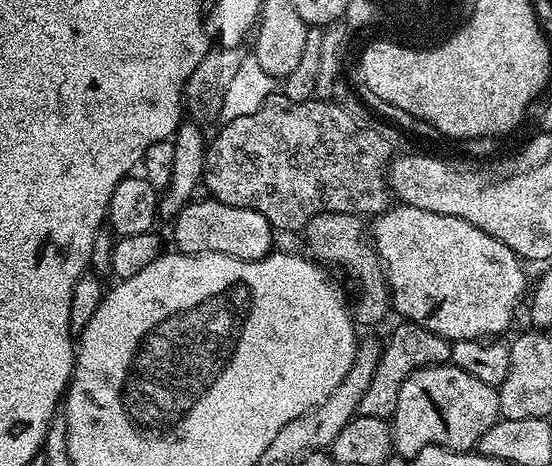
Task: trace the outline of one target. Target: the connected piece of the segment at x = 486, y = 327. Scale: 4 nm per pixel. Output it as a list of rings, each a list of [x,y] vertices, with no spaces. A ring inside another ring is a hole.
[[[393,206],[372,221],[371,239],[373,247],[377,250],[377,255],[381,257],[385,270],[385,280],[389,283],[389,299],[392,311],[394,313],[398,312],[402,321],[423,326],[427,330],[439,334],[444,340],[452,342],[455,340],[484,340],[486,338],[500,337],[505,334],[501,332],[508,330],[509,323],[512,322],[513,315],[517,312],[517,307],[520,304],[522,307],[523,301],[526,299],[525,272],[521,269],[523,264],[518,256],[506,244],[491,238],[491,234],[483,234],[483,230],[471,226],[471,222],[463,222],[457,216],[444,216],[443,214],[435,214],[434,212],[408,206]]]

